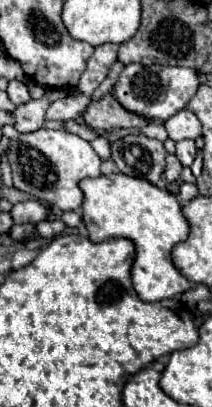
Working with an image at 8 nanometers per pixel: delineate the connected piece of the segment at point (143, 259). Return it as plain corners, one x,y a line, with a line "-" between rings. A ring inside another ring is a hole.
125,174
85,178
79,182
83,192
83,222
91,242
105,242
109,238
129,238
135,244
135,260
131,266
133,288
143,302
159,302
175,298
191,288
191,282
179,274
171,262
171,248
187,240
189,224
179,208
177,198
157,188
155,184

